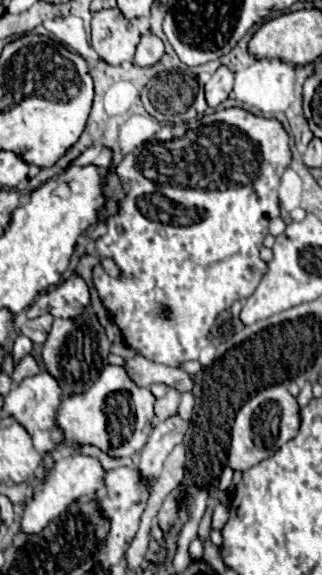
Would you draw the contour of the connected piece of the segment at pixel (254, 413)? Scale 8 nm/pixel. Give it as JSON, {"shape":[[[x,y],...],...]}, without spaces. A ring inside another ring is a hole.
{"shape":[[[278,383],[264,388],[254,398],[250,398],[236,414],[232,426],[232,444],[228,452],[228,464],[232,470],[246,472],[254,464],[270,458],[278,448],[292,440],[300,430],[300,406],[288,391],[288,383]]]}

